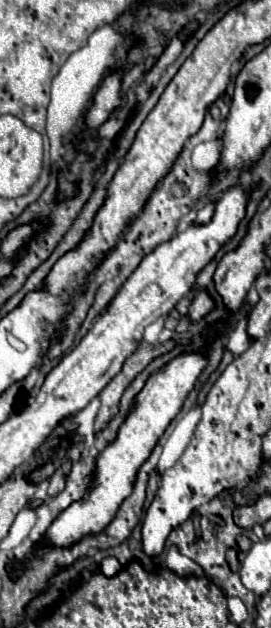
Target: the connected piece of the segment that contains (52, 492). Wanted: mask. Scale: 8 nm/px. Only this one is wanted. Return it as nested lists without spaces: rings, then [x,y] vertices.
[[[56,470],[56,474],[52,474],[50,478],[50,486],[48,486],[48,496],[56,496],[62,488],[64,488],[64,480],[66,480],[66,474],[64,470]]]

